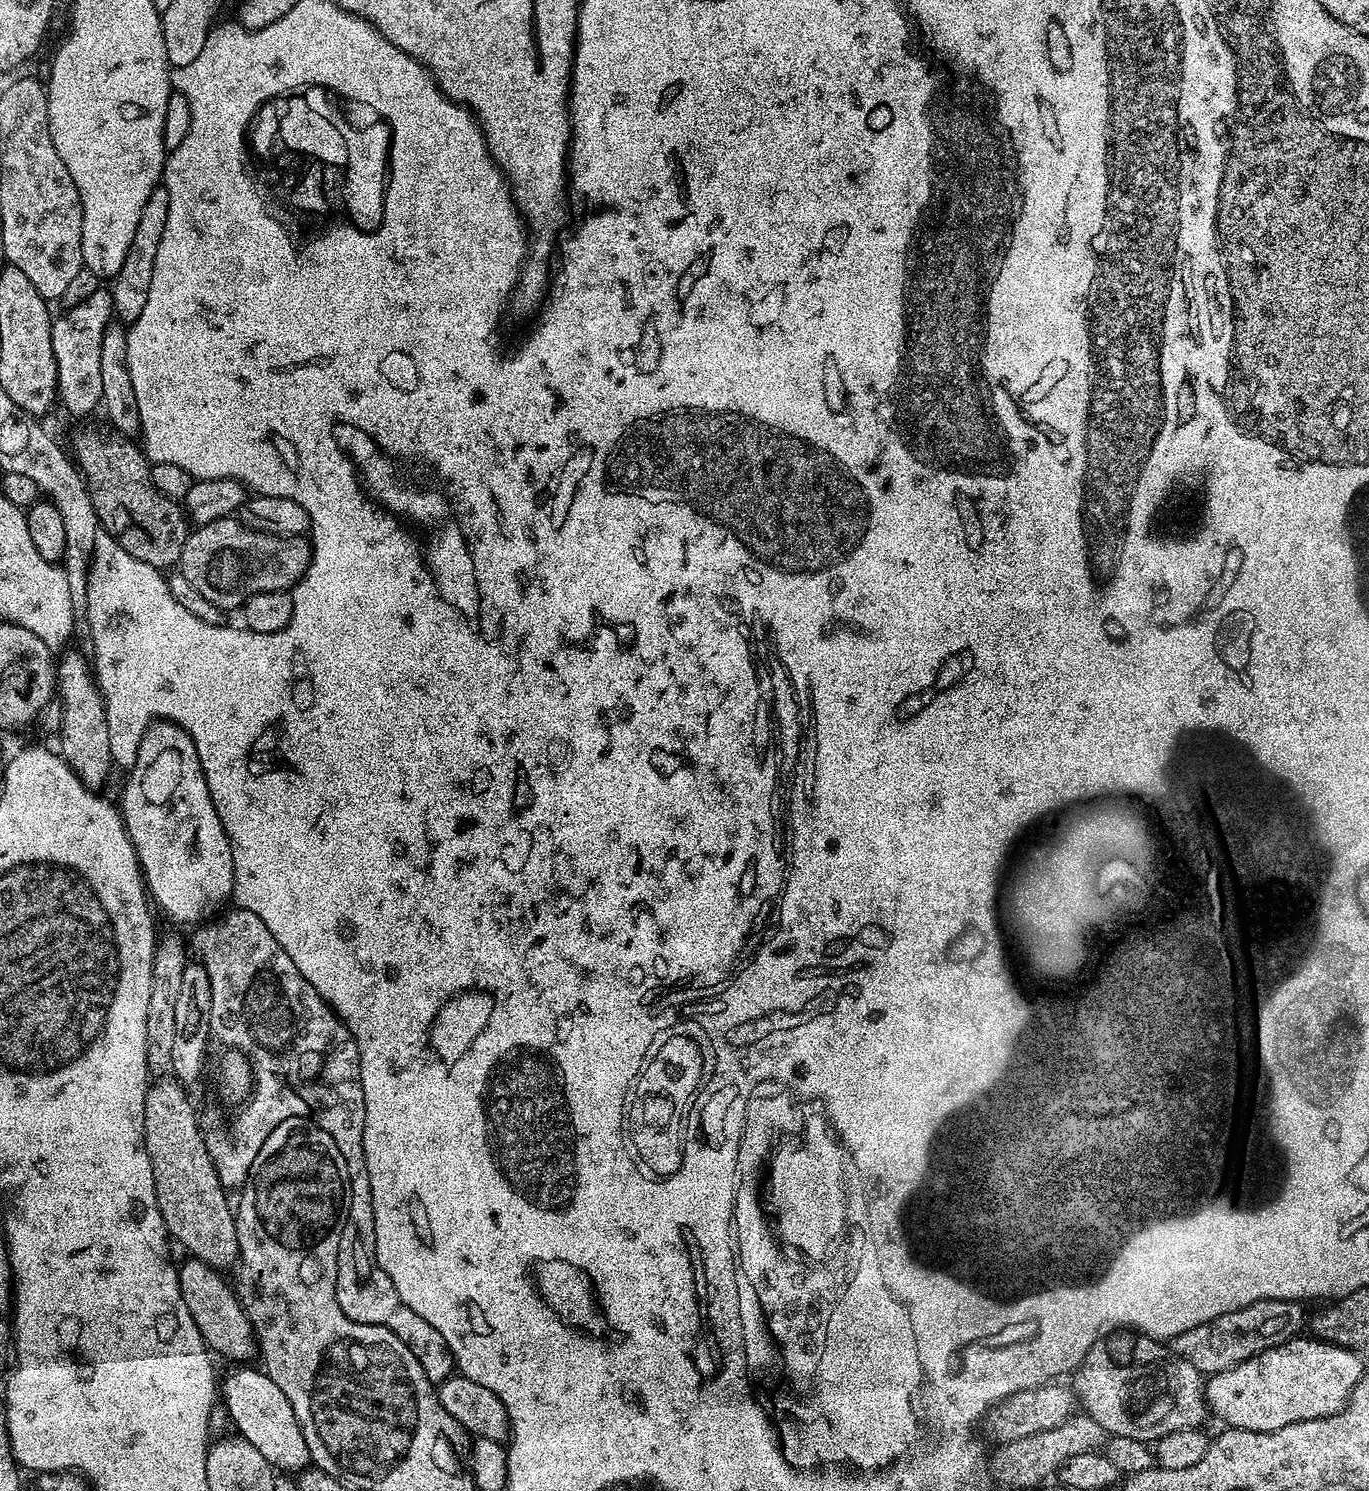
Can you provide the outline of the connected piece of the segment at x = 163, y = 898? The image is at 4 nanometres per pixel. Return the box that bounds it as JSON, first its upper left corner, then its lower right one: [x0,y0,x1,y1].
[118,722,234,926]

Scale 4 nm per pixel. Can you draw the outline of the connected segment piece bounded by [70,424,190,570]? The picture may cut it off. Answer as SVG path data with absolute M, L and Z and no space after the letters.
M88 424L85 428L78 429L72 436L72 448L70 447L75 467L84 475L90 502L94 506L94 514L100 520L101 529L110 533L126 554L134 554L138 562L146 562L161 570L179 565L182 546L190 531L190 521L183 507L177 501L163 496L154 486L150 460L144 455L141 445L115 430L104 428Z

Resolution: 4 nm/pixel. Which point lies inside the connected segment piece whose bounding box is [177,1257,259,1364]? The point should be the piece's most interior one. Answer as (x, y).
(226, 1329)

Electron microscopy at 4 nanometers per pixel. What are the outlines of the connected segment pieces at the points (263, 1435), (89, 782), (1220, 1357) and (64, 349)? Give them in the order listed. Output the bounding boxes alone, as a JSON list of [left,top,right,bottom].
[[222,1366,310,1474],[55,651,114,790],[1170,1300,1306,1374],[51,286,113,416]]

